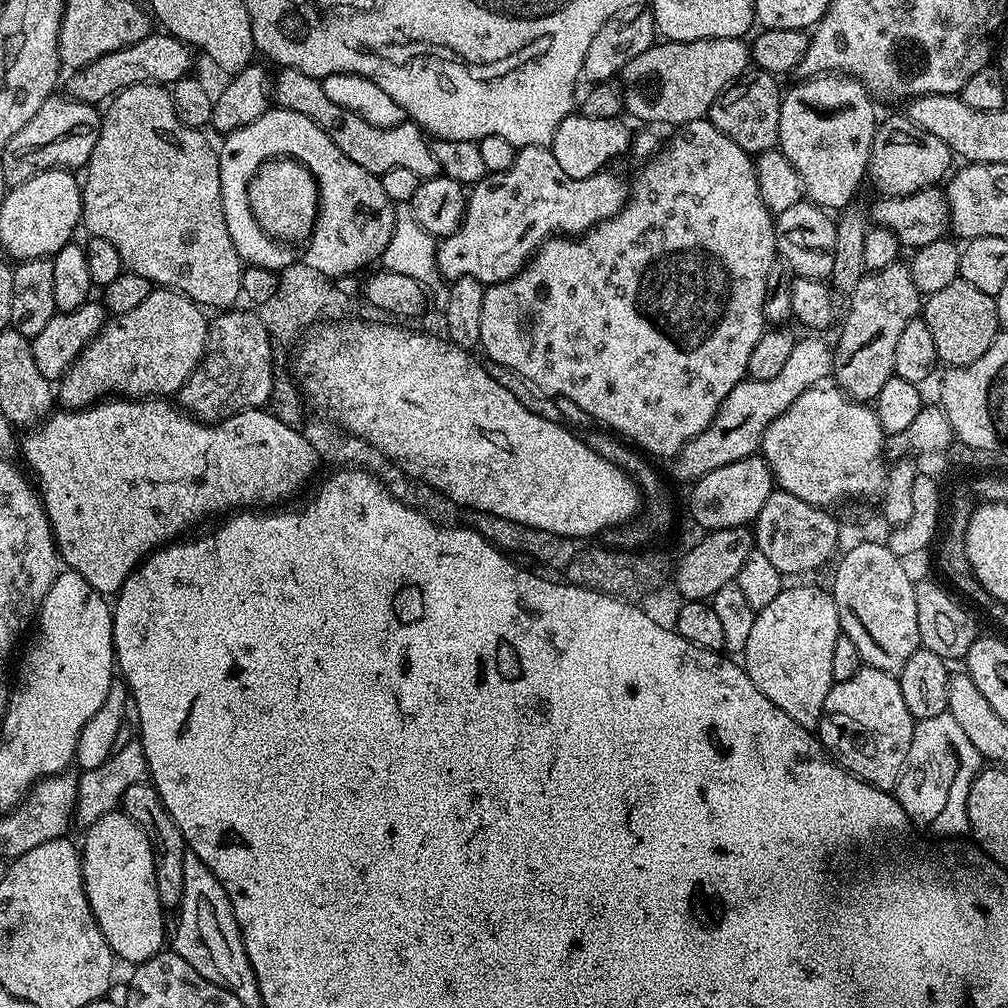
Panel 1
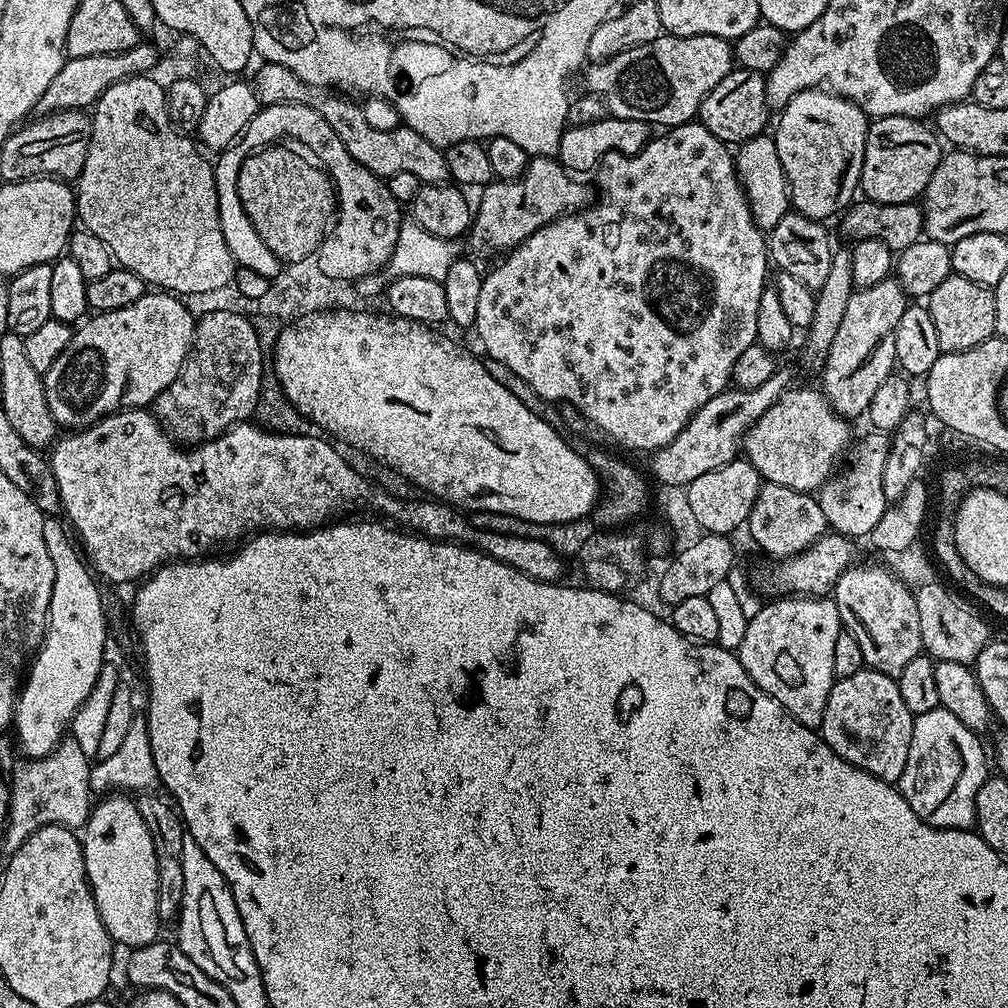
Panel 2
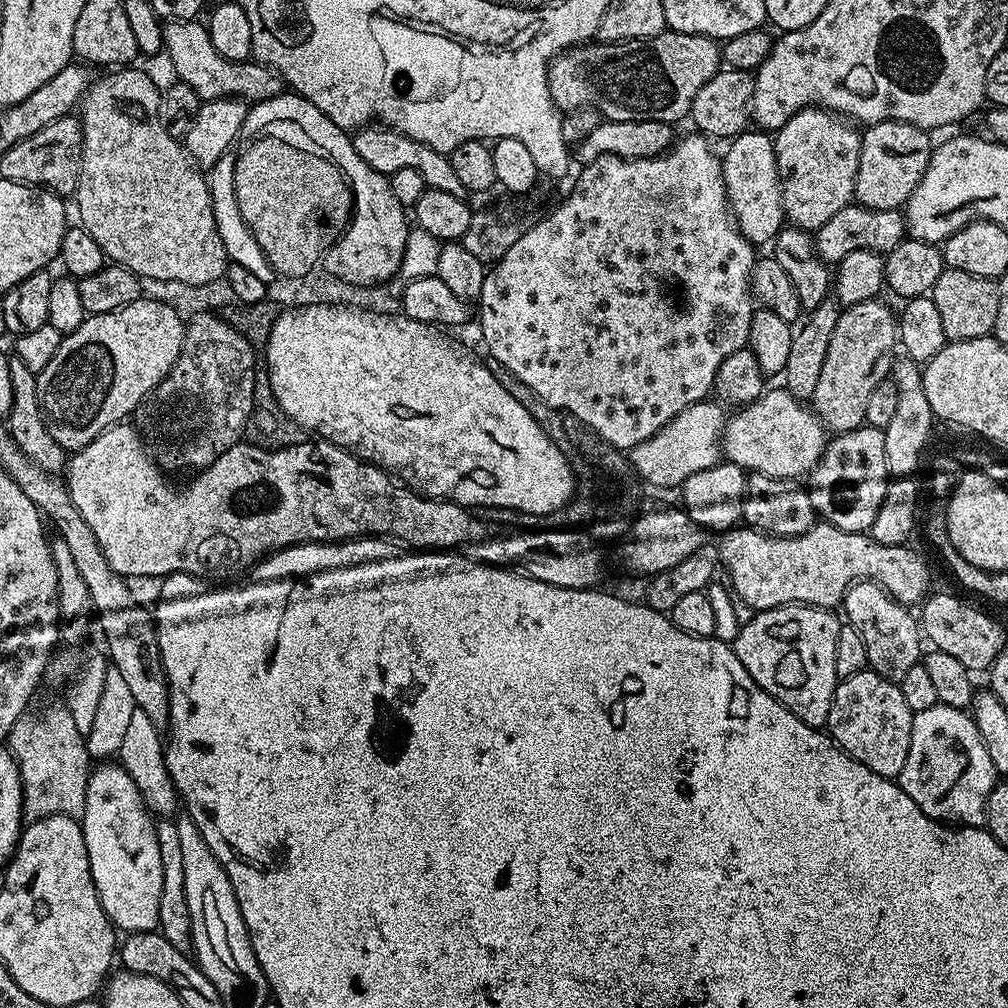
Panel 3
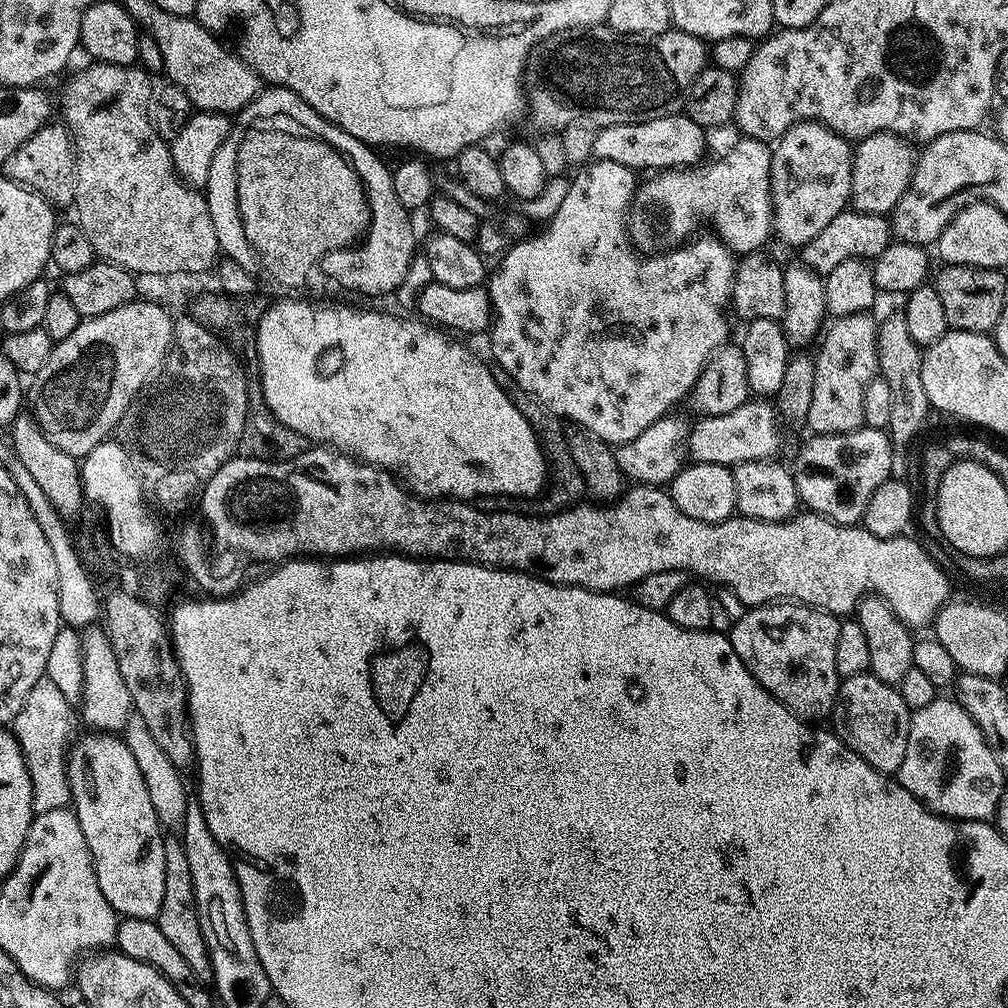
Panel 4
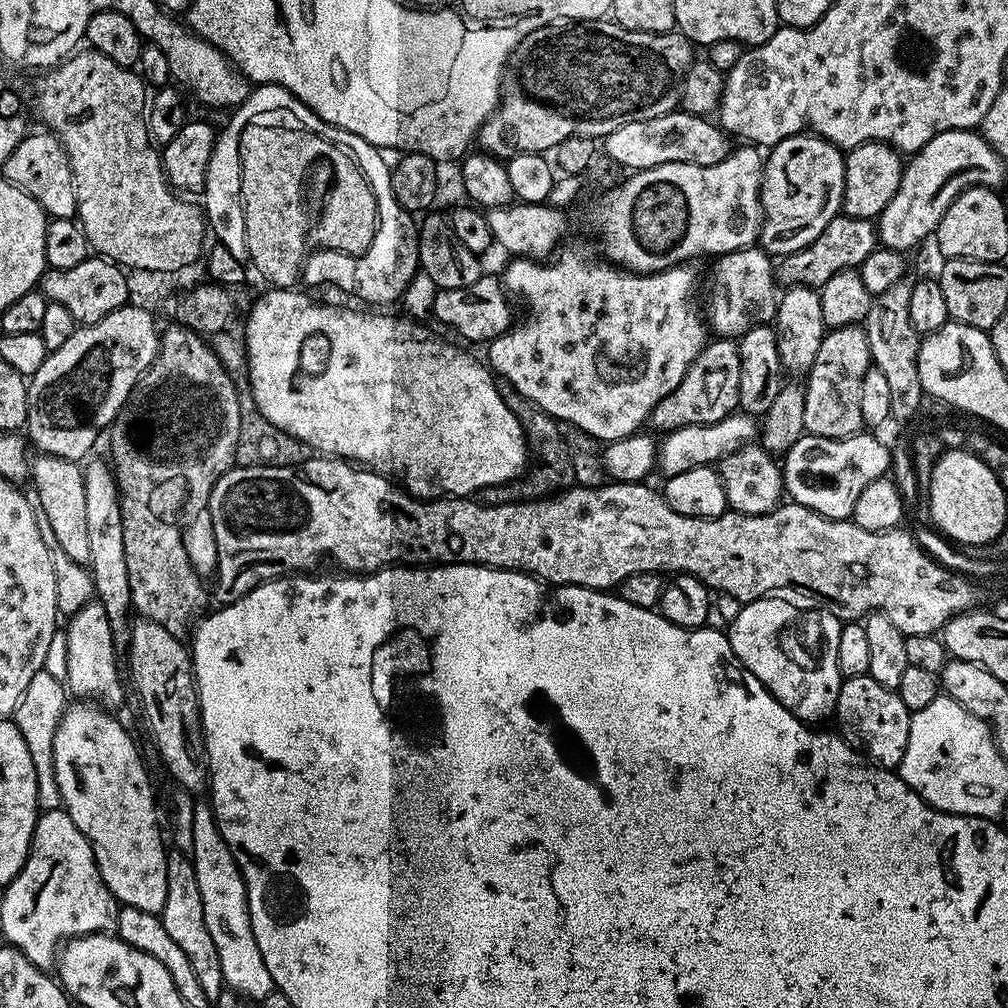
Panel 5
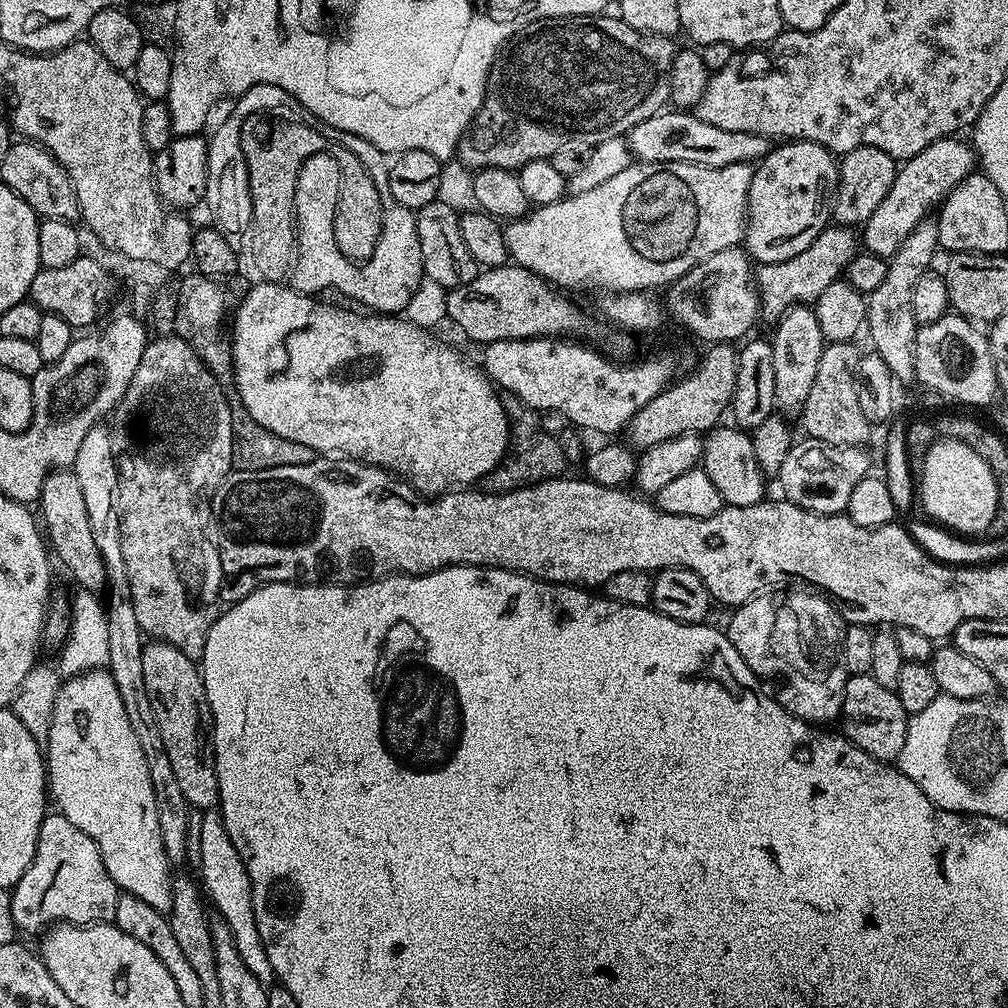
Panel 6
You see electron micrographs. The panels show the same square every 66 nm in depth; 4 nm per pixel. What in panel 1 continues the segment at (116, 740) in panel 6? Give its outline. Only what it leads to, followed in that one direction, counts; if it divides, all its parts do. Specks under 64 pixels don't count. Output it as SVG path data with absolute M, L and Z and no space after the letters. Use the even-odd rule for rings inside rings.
M123 810L114 812L107 812L102 818L98 818L98 822L94 822L86 831L84 835L84 844L82 843L82 859L84 861L84 889L86 890L86 898L90 910L94 914L94 918L98 922L98 926L102 930L102 934L106 938L106 942L110 946L113 957L122 959L128 963L128 966L135 966L141 964L144 960L149 960L151 956L156 956L166 944L166 936L164 940L164 916L166 916L166 909L160 904L158 898L158 890L154 882L154 858L152 857L152 847L146 838L146 834L142 834L142 830L128 817Z

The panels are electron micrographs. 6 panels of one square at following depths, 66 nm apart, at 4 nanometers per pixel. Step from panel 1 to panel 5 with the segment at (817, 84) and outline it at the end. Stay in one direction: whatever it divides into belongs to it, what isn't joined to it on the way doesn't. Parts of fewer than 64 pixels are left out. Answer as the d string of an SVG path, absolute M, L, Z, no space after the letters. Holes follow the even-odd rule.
M801 134L791 136L771 145L764 162L764 173L760 183L760 234L759 247L773 258L783 258L791 252L802 250L826 230L833 218L841 215L844 202L844 158L845 153L820 136Z

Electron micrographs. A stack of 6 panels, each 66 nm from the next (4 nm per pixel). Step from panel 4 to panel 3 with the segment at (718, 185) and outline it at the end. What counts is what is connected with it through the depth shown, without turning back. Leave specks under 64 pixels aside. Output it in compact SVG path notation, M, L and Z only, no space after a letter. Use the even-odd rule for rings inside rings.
M745 130L729 144L732 145L728 153L722 156L728 206L732 209L740 233L750 243L754 246L771 245L786 224L773 137L764 130Z

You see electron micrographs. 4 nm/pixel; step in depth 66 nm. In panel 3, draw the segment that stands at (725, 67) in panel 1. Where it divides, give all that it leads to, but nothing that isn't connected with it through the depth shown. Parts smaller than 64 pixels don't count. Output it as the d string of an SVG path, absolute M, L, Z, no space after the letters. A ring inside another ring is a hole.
M665 30L649 40L625 40L619 44L585 42L567 49L548 65L548 85L550 98L564 112L593 108L604 120L657 120L672 124L691 113L694 94L698 94L721 67L722 48L717 41L708 36Z

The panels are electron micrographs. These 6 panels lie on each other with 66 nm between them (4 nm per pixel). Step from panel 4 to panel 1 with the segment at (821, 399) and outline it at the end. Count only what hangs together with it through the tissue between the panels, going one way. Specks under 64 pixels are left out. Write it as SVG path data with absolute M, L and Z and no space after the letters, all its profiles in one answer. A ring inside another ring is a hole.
M897 262L879 268L876 272L868 272L854 286L854 290L847 297L848 313L843 313L842 323L839 325L840 337L834 340L832 354L832 376L835 387L845 392L847 396L861 402L875 401L878 390L894 375L894 350L898 346L898 338L906 326L906 322L917 319L922 312L922 294L918 286L914 286L911 267L907 263Z

